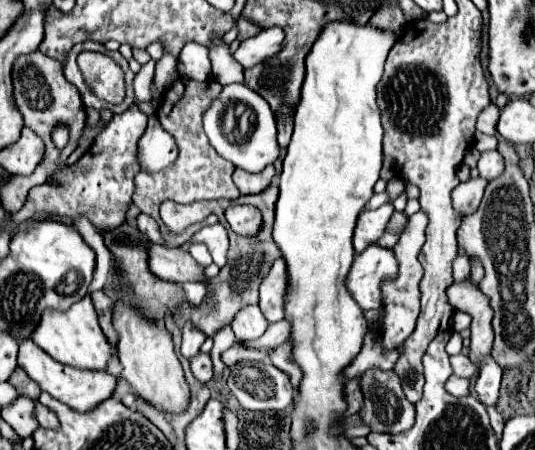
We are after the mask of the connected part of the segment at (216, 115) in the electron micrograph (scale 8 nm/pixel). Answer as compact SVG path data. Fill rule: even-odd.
M242 83L224 85L220 97L210 105L204 115L204 131L218 155L234 163L234 167L252 173L262 171L280 155L280 147L276 141L276 119L268 101L264 101L258 93Z

